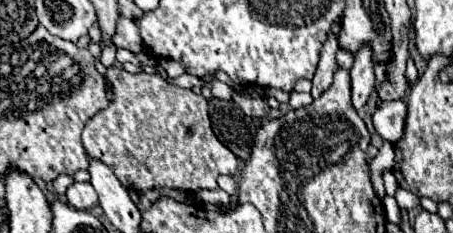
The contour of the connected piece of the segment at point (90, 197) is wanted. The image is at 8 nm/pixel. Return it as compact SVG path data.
M73 183L67 189L67 201L69 201L71 207L81 209L81 211L93 209L99 203L97 193L95 193L95 189L93 189L91 183Z

